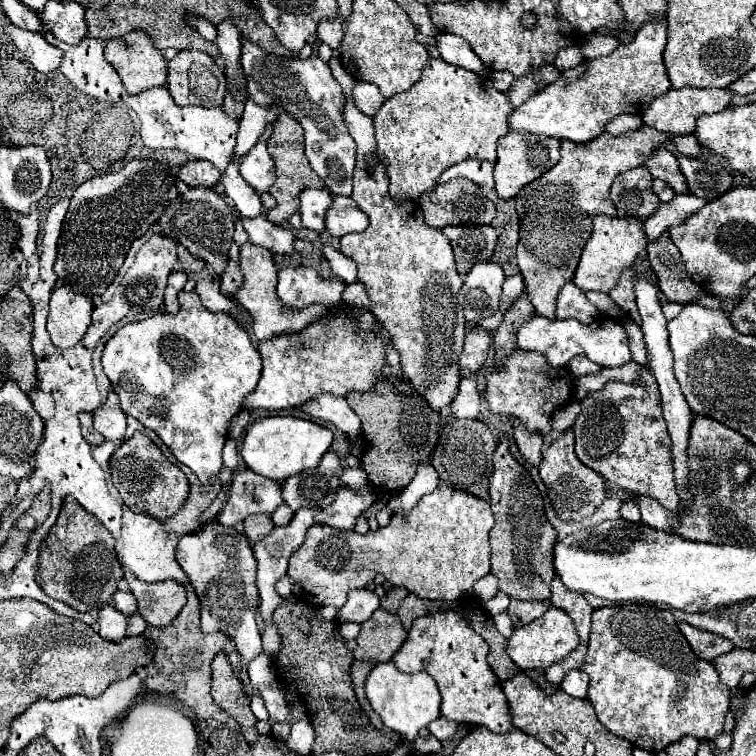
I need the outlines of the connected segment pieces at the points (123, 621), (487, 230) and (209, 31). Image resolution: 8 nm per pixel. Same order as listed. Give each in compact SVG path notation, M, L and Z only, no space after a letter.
M105 605L99 611L99 635L107 641L121 641L127 635L127 617L113 605Z
M491 225L445 227L443 235L451 241L457 261L457 271L461 275L465 275L475 263L489 261L497 243L497 233Z
M189 15L187 17L187 23L189 25L195 25L195 29L205 37L205 39L211 39L211 41L215 41L215 37L217 37L217 31L215 31L215 25L211 25L207 19L199 19L197 15Z

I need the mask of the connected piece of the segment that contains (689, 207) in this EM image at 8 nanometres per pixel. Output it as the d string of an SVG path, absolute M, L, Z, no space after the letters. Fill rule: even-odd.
M675 195L671 201L661 203L661 207L649 219L645 219L647 237L655 239L671 227L685 223L687 217L697 213L705 203L705 199L699 199L695 195Z

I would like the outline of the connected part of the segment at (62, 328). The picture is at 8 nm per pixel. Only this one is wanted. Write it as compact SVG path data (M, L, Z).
M69 285L57 287L51 295L47 317L47 331L51 341L59 349L79 343L91 323L91 309L91 297L75 293L69 289Z

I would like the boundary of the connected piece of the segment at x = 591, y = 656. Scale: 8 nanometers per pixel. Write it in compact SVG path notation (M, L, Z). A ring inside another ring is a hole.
M627 603L619 607L601 607L593 611L591 637L583 671L589 675L587 699L591 701L599 721L615 735L629 739L635 747L661 751L683 735L697 739L715 739L723 733L725 715L731 709L731 689L719 683L719 673L713 663L701 661L693 655L685 637L677 629L671 611L651 605Z

